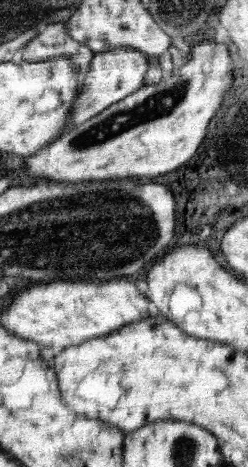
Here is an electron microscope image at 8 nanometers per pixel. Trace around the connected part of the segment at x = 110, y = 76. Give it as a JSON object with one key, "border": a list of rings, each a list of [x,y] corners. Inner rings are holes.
{"border":[[[115,47],[111,51],[96,53],[92,59],[92,68],[89,68],[88,74],[81,80],[80,96],[73,104],[66,130],[71,131],[71,128],[87,122],[112,104],[119,103],[128,95],[139,91],[145,84],[145,74],[149,64],[149,56],[135,47]]]}

